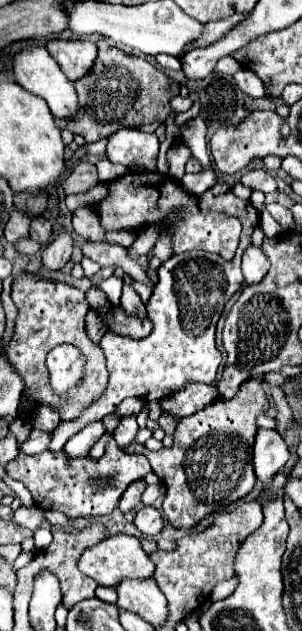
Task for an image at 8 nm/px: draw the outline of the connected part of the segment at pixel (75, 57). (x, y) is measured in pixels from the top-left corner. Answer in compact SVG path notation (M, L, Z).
M51 39L47 41L47 49L71 83L79 81L79 77L85 77L91 71L93 61L97 57L97 45L89 39Z

